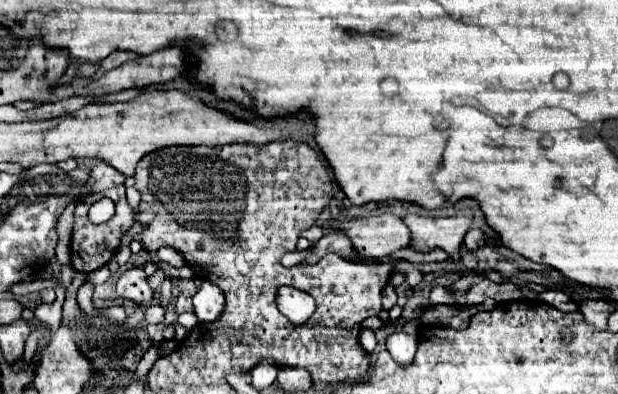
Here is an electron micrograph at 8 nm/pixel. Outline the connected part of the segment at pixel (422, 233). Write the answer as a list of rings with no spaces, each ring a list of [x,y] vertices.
[[[467,211],[455,217],[419,217],[407,215],[403,223],[411,231],[409,247],[419,253],[429,253],[433,249],[443,249],[451,257],[459,255],[459,245],[471,225],[471,215]]]

